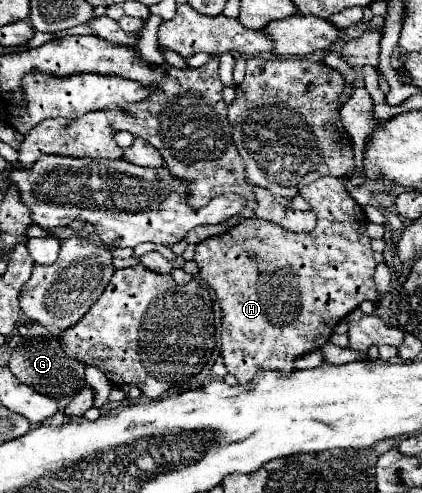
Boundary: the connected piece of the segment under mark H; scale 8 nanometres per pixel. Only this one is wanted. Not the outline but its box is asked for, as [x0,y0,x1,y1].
[194,176,378,384]

